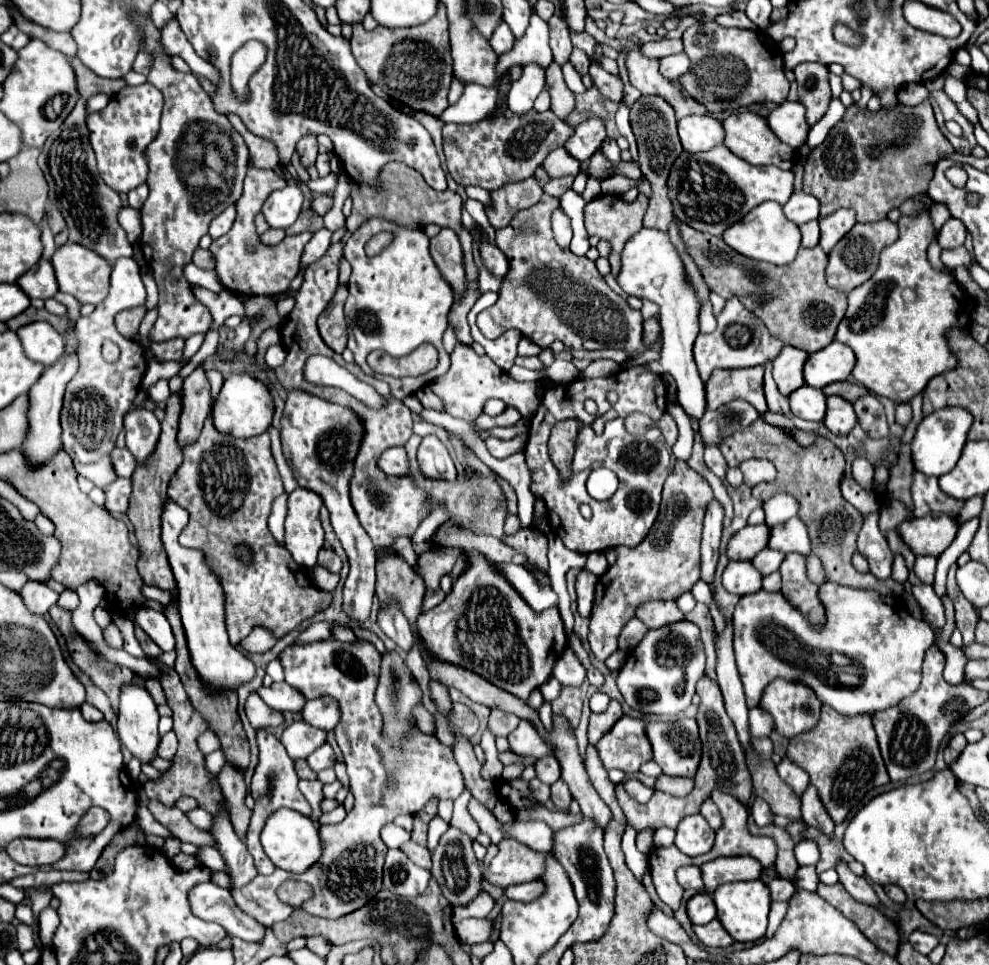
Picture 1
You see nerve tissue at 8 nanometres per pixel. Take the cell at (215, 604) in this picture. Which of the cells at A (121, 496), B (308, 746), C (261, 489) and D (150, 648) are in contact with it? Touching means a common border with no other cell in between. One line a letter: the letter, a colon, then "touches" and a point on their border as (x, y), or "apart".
A: apart
B: apart
C: touches (207, 564)
D: apart

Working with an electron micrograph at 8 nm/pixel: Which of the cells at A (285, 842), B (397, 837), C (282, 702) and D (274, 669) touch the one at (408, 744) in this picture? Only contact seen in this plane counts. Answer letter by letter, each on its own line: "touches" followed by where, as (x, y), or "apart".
A: touches (321, 850)
B: touches (381, 837)
C: touches (295, 690)
D: touches (282, 667)

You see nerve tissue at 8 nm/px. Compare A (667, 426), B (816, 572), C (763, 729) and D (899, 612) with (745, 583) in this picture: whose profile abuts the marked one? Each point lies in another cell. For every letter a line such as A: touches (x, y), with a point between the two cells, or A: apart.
A: apart
B: apart
C: apart
D: touches (750, 593)

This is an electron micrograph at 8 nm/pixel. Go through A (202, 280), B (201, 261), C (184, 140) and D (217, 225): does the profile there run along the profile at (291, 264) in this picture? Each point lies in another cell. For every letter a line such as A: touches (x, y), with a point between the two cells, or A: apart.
A: touches (219, 278)
B: touches (214, 258)
C: touches (243, 185)
D: touches (232, 224)

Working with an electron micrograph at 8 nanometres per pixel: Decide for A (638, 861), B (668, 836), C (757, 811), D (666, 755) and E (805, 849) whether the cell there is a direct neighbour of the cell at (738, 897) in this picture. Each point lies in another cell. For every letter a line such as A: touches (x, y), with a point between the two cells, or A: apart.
A: apart
B: apart
C: apart
D: apart
E: apart

